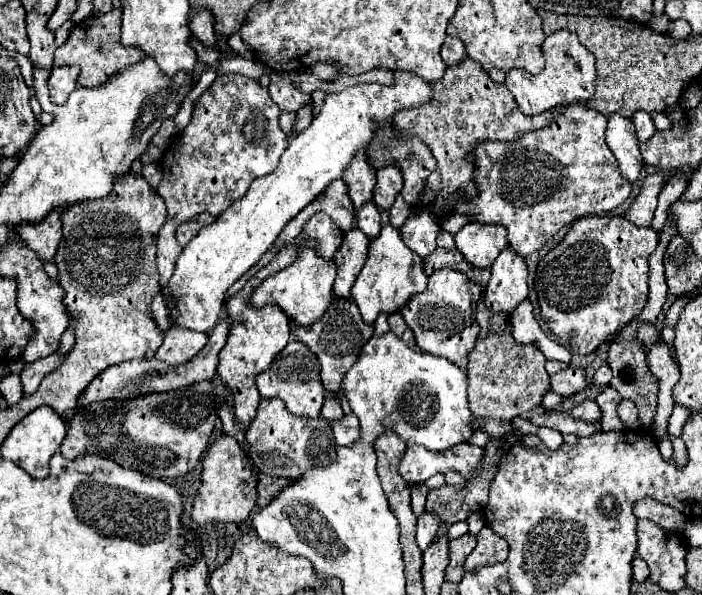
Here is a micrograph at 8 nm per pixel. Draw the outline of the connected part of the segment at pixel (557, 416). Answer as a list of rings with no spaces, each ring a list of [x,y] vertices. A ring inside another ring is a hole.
[[[550,412],[550,414],[534,414],[528,418],[534,426],[548,426],[562,434],[578,434],[578,436],[590,436],[600,430],[600,424],[588,424],[584,420],[574,420],[572,416],[564,412]]]

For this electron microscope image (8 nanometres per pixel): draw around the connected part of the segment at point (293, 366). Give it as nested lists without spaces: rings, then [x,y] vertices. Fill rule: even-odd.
[[[292,340],[272,362],[272,366],[258,374],[256,386],[262,398],[280,398],[294,416],[320,418],[320,408],[324,404],[324,386],[320,382],[320,364],[316,356],[302,342]],[[308,378],[308,380],[302,380]]]

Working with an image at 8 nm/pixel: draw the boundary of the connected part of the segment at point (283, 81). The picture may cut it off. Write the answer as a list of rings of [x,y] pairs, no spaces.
[[[272,72],[270,74],[270,86],[268,86],[270,98],[282,108],[282,110],[292,110],[296,112],[302,104],[310,102],[310,94],[302,94],[300,90],[296,90],[296,86],[292,84],[290,76],[284,72]]]

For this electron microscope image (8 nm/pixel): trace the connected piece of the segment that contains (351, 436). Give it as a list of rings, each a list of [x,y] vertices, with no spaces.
[[[346,414],[342,420],[332,420],[330,426],[338,446],[352,446],[360,434],[360,424],[354,414]]]

